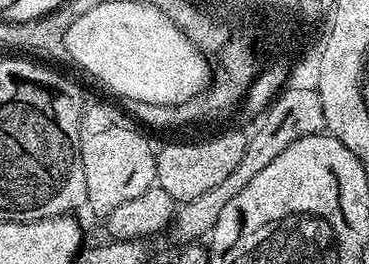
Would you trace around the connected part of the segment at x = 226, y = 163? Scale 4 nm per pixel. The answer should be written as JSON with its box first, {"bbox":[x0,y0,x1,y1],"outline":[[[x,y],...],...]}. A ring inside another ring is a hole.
{"bbox":[156,130,247,204],"outline":[[[229,130],[201,142],[181,142],[169,144],[156,153],[156,185],[161,187],[177,204],[193,201],[200,194],[225,182],[226,176],[233,174],[233,169],[243,159],[247,149],[245,132]]]}

